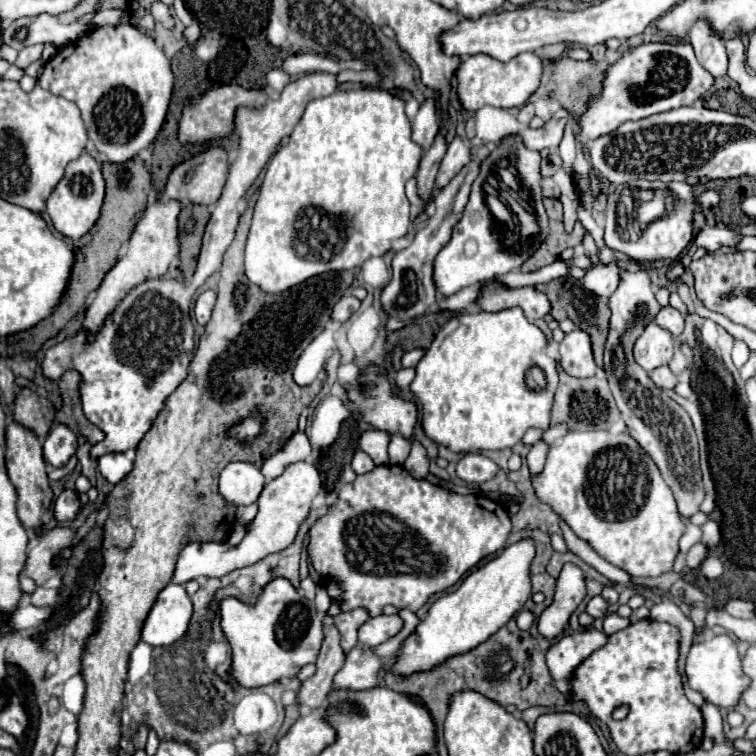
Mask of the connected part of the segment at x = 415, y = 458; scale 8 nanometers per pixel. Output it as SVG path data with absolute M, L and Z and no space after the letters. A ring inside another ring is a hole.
M412 440L412 450L410 450L410 456L404 462L404 468L414 478L426 478L428 466L430 466L430 458L426 454L426 448L418 440Z

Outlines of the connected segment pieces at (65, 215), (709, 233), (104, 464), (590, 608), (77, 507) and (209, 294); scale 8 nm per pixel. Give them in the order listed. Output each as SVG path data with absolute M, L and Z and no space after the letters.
M84 152L78 160L68 164L64 178L58 182L56 190L48 198L46 212L48 212L54 228L62 236L66 236L70 240L80 240L96 224L96 220L100 216L102 200L104 200L104 178L102 178L100 164L90 154Z
M706 226L696 238L694 244L704 246L706 250L718 250L722 246L736 246L742 240L742 234L732 226Z
M110 452L110 454L104 454L100 456L98 460L98 468L102 472L102 476L108 480L108 482L120 482L130 470L132 470L132 462L126 458L126 454L122 452Z
M594 596L588 606L586 606L586 612L594 618L604 618L608 614L608 602L602 598L602 596Z
M66 488L54 502L54 516L60 522L72 522L80 514L80 510L82 510L82 504L78 500L78 494L76 490L70 490L70 488Z
M204 290L204 292L196 298L196 304L194 304L194 316L196 316L198 324L206 324L206 322L210 320L214 302L216 302L216 292L214 292L214 290Z

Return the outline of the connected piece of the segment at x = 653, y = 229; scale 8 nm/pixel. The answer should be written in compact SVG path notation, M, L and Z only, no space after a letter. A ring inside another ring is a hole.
M636 180L636 182L632 182L632 184L622 184L622 186L618 186L618 188L614 190L614 194L612 194L610 200L608 200L604 242L606 242L608 248L620 250L620 252L632 256L632 258L638 260L638 262L642 262L642 260L644 260L644 262L654 262L654 260L678 260L678 258L682 256L682 252L684 252L684 250L690 246L690 242L692 242L692 236L694 236L692 220L694 220L696 206L698 206L698 204L696 204L696 192L694 192L694 188L692 188L690 184L686 184L686 182L668 182L668 184L664 184L664 182ZM626 186L628 186L628 188L650 188L650 190L654 190L654 188L666 188L666 190L670 190L670 192L674 194L674 198L676 198L674 212L662 216L660 220L656 220L656 222L652 222L652 224L648 224L648 228L642 232L642 236L640 236L636 242L622 240L622 238L618 236L618 232L616 232L616 204L618 204L620 192L622 192Z

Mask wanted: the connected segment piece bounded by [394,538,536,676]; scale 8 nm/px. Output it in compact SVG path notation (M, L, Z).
M522 538L506 546L496 558L478 566L470 572L454 594L438 598L428 616L420 622L416 632L402 644L400 658L394 666L396 674L408 676L418 670L432 670L454 654L468 652L488 640L496 630L510 622L510 618L524 606L532 596L530 566L536 556L536 546L532 538Z

